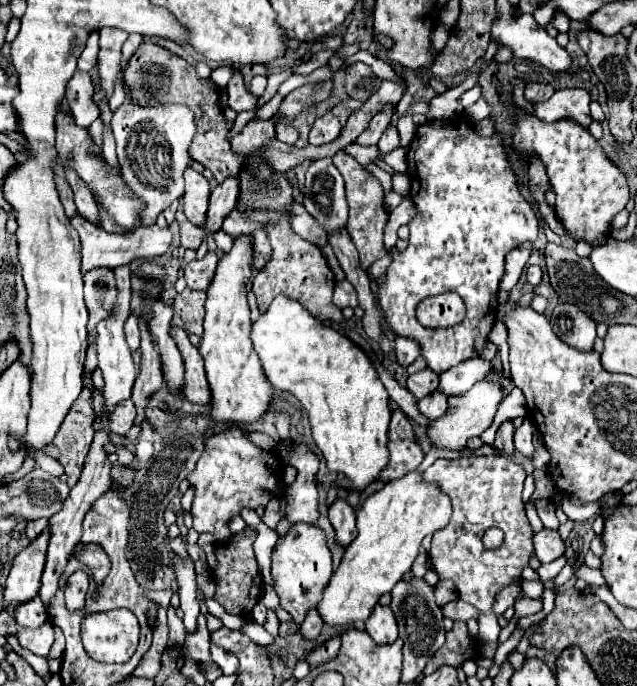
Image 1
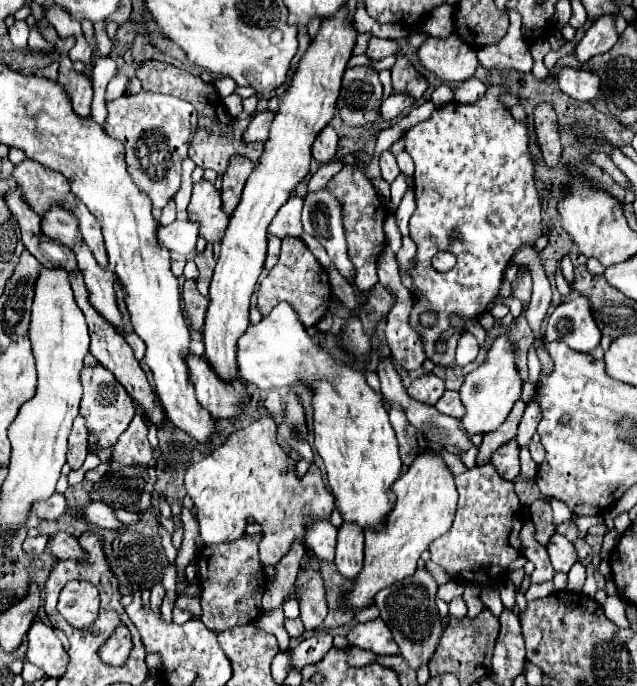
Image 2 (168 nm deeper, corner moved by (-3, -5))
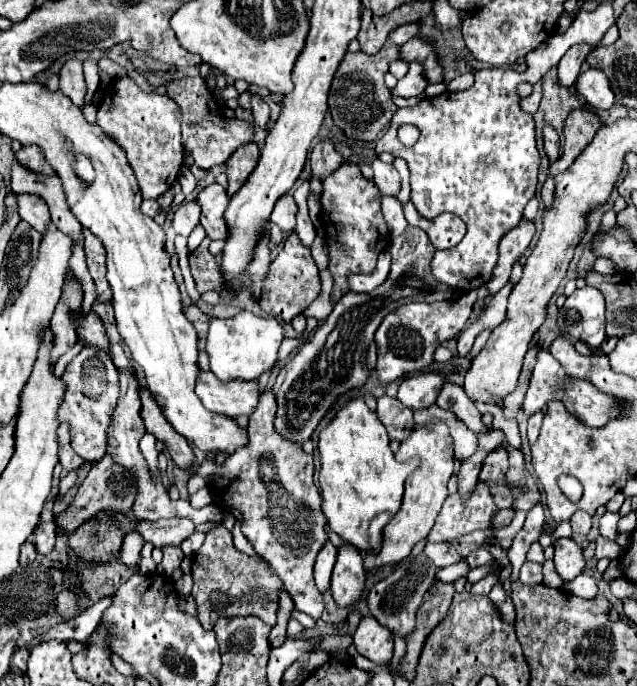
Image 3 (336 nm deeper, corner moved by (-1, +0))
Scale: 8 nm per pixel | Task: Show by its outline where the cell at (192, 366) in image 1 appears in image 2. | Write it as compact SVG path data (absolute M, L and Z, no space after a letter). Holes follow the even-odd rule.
M187 357L189 377L195 385L197 401L205 407L215 419L235 419L241 415L243 407L253 397L251 387L243 381L223 381L205 357Z

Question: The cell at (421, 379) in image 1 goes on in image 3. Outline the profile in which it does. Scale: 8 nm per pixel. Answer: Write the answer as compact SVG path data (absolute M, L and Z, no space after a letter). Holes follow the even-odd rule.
M417 374L407 378L397 392L397 400L407 408L427 408L437 400L445 378L441 374Z

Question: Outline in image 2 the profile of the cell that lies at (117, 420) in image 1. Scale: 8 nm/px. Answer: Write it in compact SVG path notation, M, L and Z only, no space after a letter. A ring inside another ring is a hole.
M85 365L81 371L81 385L83 385L83 399L79 405L79 415L85 417L87 433L93 433L97 437L97 443L91 451L99 453L101 449L115 445L117 437L123 433L123 429L127 429L131 419L135 417L135 407L123 385L115 381L113 373L103 369L101 365L89 365L89 367Z

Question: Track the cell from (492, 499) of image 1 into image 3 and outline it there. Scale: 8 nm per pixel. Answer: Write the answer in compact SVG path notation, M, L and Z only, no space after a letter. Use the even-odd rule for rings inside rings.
M479 480L471 494L463 496L455 492L447 496L437 522L429 532L429 542L451 542L475 530L489 530L495 512L493 494L489 492L489 486Z

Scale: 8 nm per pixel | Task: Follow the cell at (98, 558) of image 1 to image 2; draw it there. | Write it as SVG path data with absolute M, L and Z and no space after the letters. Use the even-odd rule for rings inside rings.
M59 531L49 539L47 551L51 555L55 555L57 559L85 559L83 551L79 547L79 541L65 531Z

